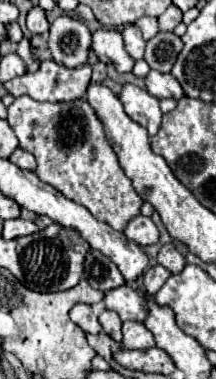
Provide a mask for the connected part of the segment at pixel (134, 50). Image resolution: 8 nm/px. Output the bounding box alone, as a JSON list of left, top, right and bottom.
[122,24,144,60]

